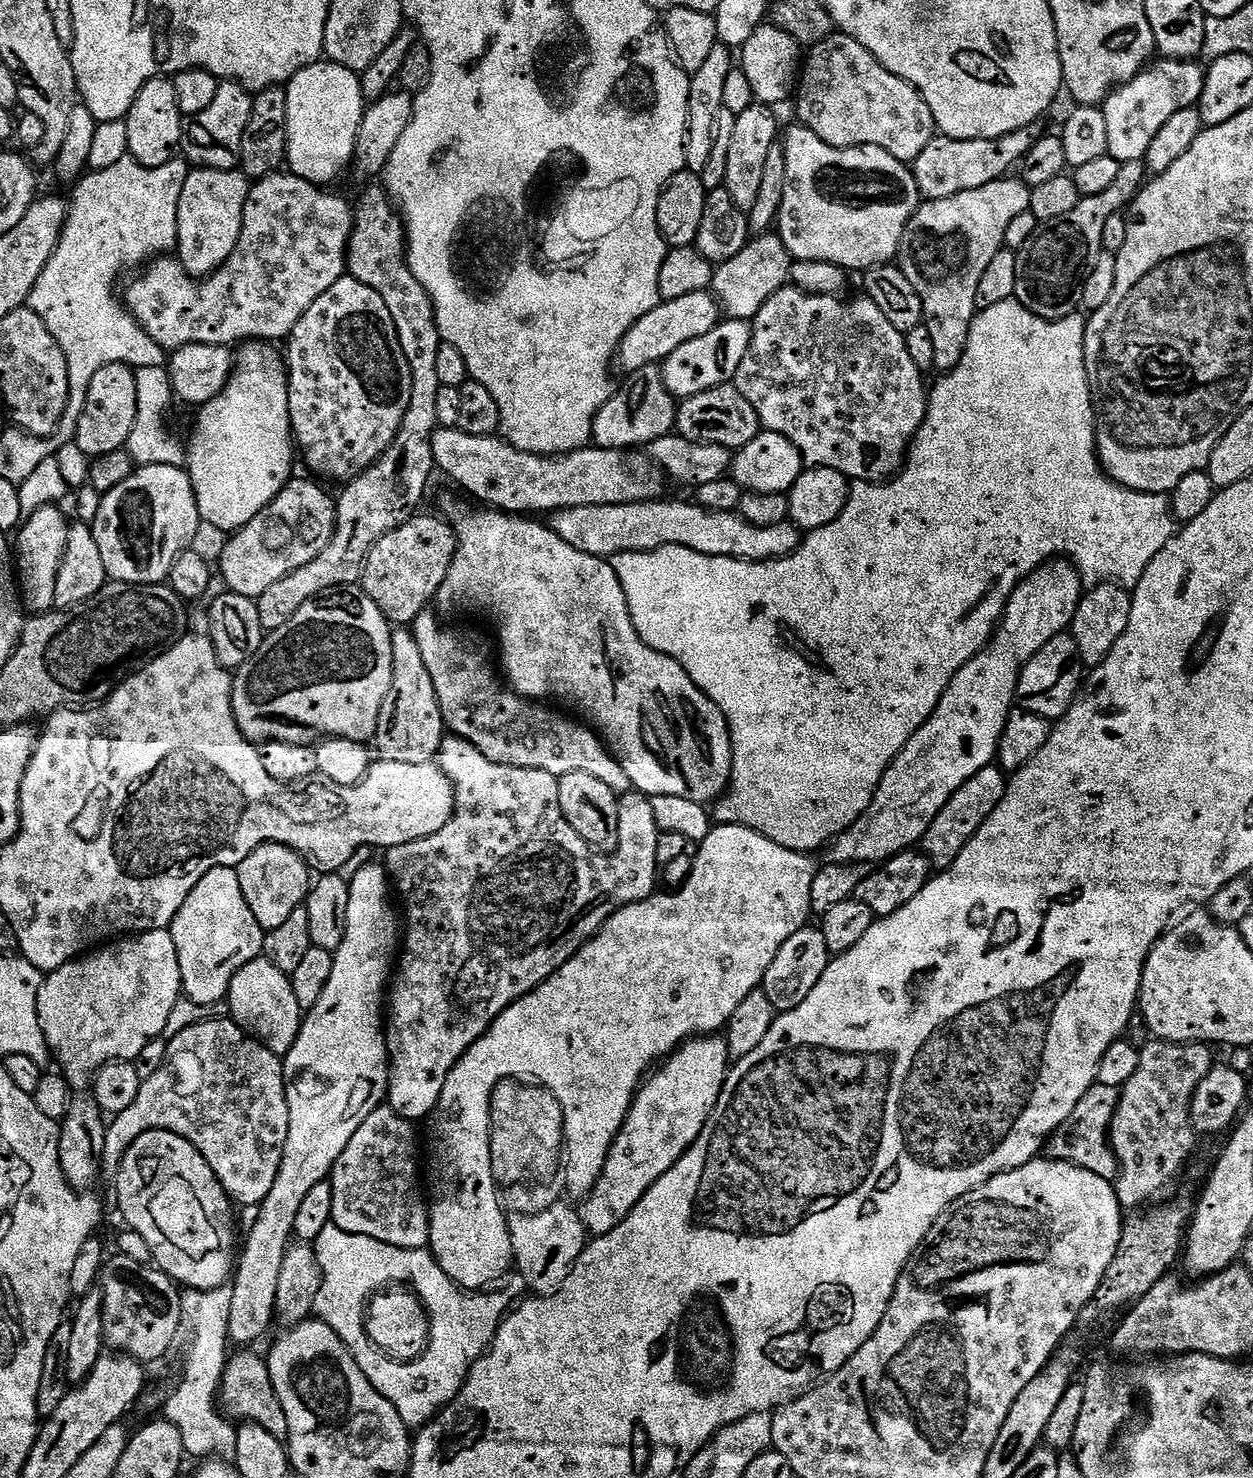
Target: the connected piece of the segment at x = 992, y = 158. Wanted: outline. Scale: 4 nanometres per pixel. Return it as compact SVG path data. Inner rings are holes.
M1031 127L1020 128L993 140L955 140L949 136L937 135L910 164L921 197L925 201L948 202L970 190L978 190L990 182L1007 177L1011 173L1008 171L1015 164L1017 167L1034 146L1037 133L1032 131Z

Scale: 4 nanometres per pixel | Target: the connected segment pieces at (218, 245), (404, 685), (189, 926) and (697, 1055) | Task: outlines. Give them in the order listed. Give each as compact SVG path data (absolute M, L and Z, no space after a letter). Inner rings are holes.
M193 168L196 169L189 176L183 177L182 194L178 198L175 251L189 275L203 278L220 268L238 244L250 180L236 168Z
M396 626L392 630L392 681L378 714L378 726L374 745L379 755L390 762L431 764L439 757L440 747L446 738L446 725L430 678L426 662L422 662L422 650L418 650L415 631L408 626Z
M215 868L205 874L182 902L170 931L178 950L183 995L196 1004L221 1003L228 995L234 974L264 951L266 930L248 905L236 868Z
M723 1035L689 1038L659 1065L658 1071L651 1079L641 1083L640 1091L632 1099L632 1109L624 1119L620 1133L616 1135L616 1141L612 1143L612 1149L608 1152L603 1176L597 1182L596 1188L583 1197L581 1204L584 1205L579 1205L580 1221L589 1233L603 1234L614 1230L614 1226L646 1195L650 1186L658 1182L662 1174L669 1172L688 1153L689 1146L702 1134L718 1102L720 1091L724 1089L724 1078L730 1071L729 1064L728 1042Z

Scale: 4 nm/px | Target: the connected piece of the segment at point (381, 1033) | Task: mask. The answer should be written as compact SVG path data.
M383 863L364 864L350 876L350 911L346 916L346 934L342 946L338 946L333 955L334 970L330 974L330 982L326 982L322 998L318 998L313 1008L307 1009L298 1038L287 1056L283 1057L284 1081L288 1084L290 1134L286 1138L278 1178L274 1178L274 1190L270 1190L270 1194L266 1194L258 1206L257 1212L260 1213L248 1232L244 1248L242 1244L234 1269L234 1281L230 1286L234 1294L234 1306L230 1308L228 1331L229 1341L233 1345L252 1346L255 1340L267 1334L272 1319L277 1319L278 1278L282 1275L282 1262L288 1253L288 1245L294 1238L294 1218L298 1218L302 1201L306 1194L310 1194L310 1190L314 1190L314 1186L318 1186L318 1182L331 1177L332 1168L338 1162L342 1150L346 1150L346 1146L350 1146L350 1138L358 1134L358 1126L362 1126L362 1122L366 1122L366 1118L370 1118L370 1114L374 1114L374 1110L385 1103L388 1095L390 1057L384 983L387 980L389 983L388 967L391 964L393 967L398 941L402 936L402 924L396 921L396 908L388 897L388 888L390 892L390 877Z

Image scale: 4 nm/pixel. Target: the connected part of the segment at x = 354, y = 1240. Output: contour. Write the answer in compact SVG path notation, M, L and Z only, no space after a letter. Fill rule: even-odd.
M334 1223L328 1224L326 1230L322 1230L320 1237L314 1241L314 1247L316 1256L320 1259L320 1265L324 1271L322 1286L318 1290L318 1298L316 1299L315 1315L319 1317L319 1319L325 1320L325 1322L336 1331L342 1338L342 1342L351 1352L356 1348L356 1328L360 1328L360 1332L364 1332L364 1336L369 1336L368 1372L366 1373L366 1378L395 1406L398 1410L398 1414L402 1418L402 1422L406 1422L409 1429L412 1430L423 1428L428 1421L436 1417L437 1412L441 1411L460 1393L468 1377L468 1371L470 1371L470 1369L476 1365L477 1360L488 1351L492 1339L496 1337L496 1332L500 1329L500 1324L503 1322L504 1317L508 1315L513 1305L515 1305L526 1292L524 1278L519 1274L503 1276L503 1278L498 1281L498 1286L493 1287L491 1290L465 1290L448 1277L446 1270L442 1270L442 1266L436 1261L436 1257L432 1255L431 1251L423 1248L399 1248L398 1246L390 1246L386 1242L378 1242L374 1238L366 1238L358 1234L344 1232ZM356 1272L360 1272L360 1288L364 1288L364 1284L368 1284L368 1288L372 1288L372 1284L376 1284L376 1293L369 1298L368 1304L364 1308L356 1308ZM364 1272L372 1272L372 1276L368 1276L368 1280L364 1280Z

